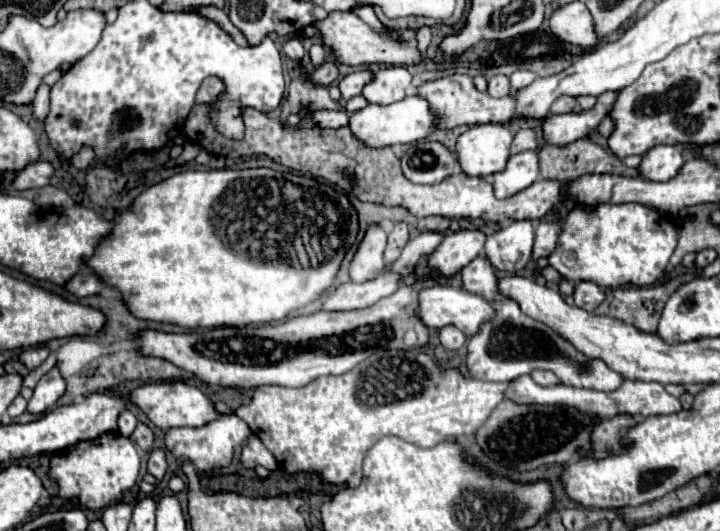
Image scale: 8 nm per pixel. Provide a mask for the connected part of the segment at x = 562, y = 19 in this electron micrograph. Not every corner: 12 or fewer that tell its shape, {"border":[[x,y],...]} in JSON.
{"border":[[574,1],[550,19],[554,35],[584,49],[596,47],[588,7]]}

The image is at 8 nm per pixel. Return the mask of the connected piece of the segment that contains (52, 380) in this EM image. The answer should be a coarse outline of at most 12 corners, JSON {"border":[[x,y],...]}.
{"border":[[54,367],[38,381],[26,411],[44,413],[66,391]]}

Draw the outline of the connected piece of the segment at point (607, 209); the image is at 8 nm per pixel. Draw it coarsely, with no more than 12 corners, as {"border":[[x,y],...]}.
{"border":[[640,203],[574,207],[550,265],[572,283],[662,277],[674,223]]}

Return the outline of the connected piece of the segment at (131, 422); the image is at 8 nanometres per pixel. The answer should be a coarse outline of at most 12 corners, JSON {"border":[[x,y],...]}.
{"border":[[130,411],[118,419],[118,433],[130,437],[138,419]]}

